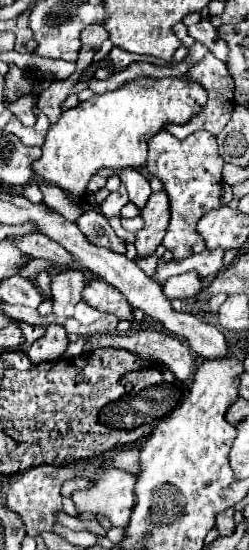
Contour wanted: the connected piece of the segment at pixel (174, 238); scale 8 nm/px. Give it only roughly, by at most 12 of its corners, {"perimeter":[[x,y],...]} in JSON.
{"perimeter":[[169,131],[145,167],[169,195],[163,245],[175,259],[205,249],[195,225],[221,207],[217,139]]}

